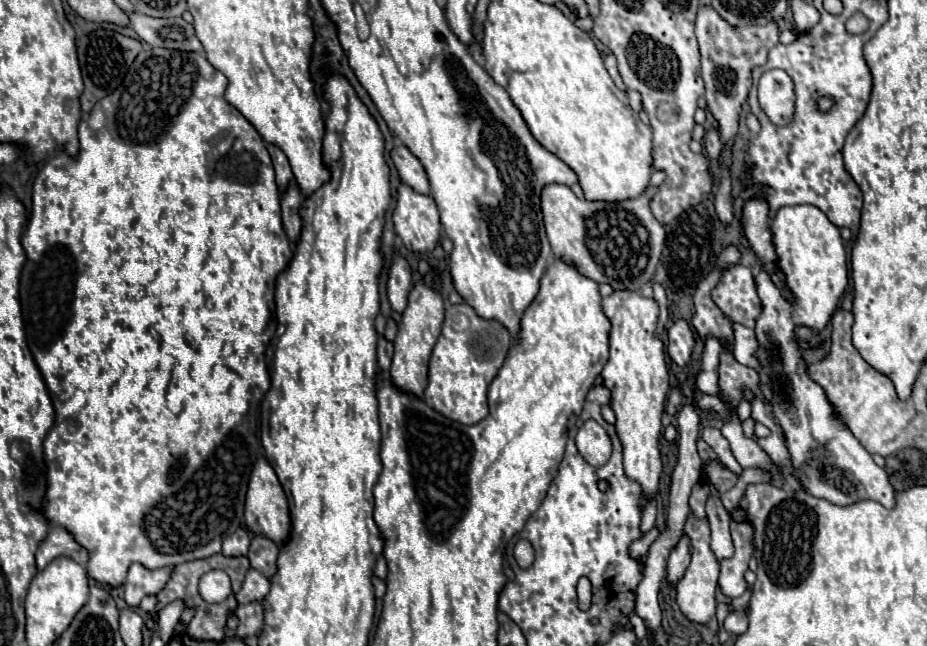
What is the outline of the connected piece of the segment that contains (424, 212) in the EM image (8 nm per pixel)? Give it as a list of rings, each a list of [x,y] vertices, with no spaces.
[[[400,183],[398,187],[392,221],[396,233],[410,251],[432,251],[440,239],[440,215],[434,199],[416,193],[406,183]]]

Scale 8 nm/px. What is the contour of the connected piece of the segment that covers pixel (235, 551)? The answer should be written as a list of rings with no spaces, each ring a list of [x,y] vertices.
[[[240,527],[236,529],[228,539],[224,539],[224,545],[222,545],[222,553],[224,555],[246,555],[248,553],[248,547],[250,547],[250,533]]]

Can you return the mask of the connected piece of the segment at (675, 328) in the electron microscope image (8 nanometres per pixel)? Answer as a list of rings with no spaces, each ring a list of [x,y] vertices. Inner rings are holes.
[[[678,319],[668,331],[668,355],[672,357],[674,363],[684,367],[690,363],[694,345],[696,345],[696,339],[690,323],[684,319]]]

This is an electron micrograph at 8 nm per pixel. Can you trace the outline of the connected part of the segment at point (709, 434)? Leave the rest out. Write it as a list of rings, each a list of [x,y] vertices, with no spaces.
[[[704,427],[704,429],[702,429],[702,439],[716,451],[718,459],[720,459],[732,473],[736,473],[736,475],[740,477],[742,467],[740,467],[738,461],[734,459],[732,451],[730,451],[730,447],[728,447],[728,439],[724,439],[724,435],[720,433],[720,429],[716,429],[716,427]]]

